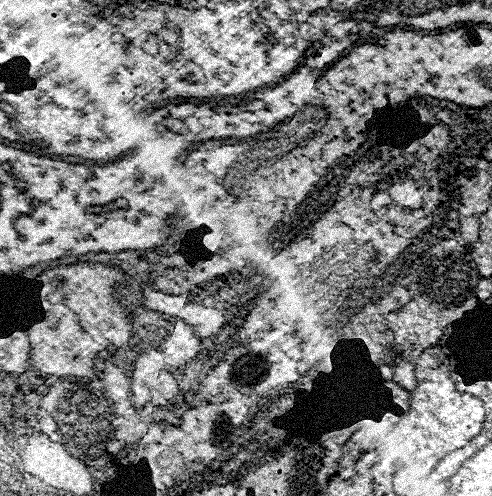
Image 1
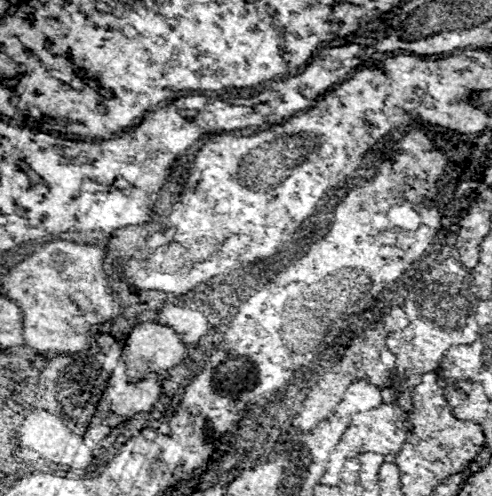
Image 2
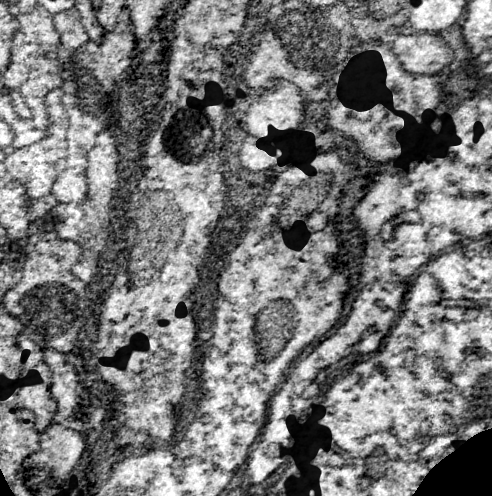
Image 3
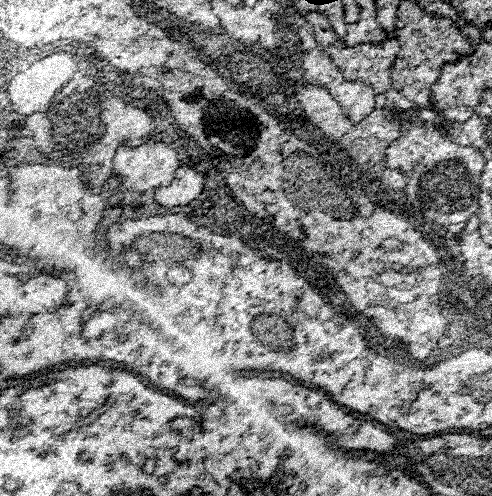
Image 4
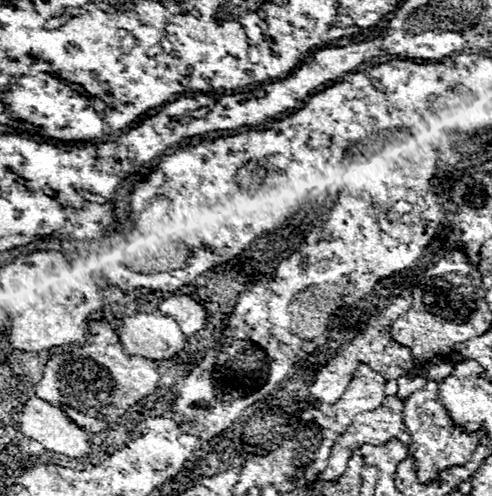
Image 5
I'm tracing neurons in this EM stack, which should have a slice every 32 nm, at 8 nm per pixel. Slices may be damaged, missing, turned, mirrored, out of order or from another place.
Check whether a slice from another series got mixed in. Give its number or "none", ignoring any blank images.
none

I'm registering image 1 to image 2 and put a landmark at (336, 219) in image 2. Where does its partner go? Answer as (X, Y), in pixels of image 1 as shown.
(336, 195)

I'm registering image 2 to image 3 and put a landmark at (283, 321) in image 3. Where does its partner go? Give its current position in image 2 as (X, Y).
(254, 167)

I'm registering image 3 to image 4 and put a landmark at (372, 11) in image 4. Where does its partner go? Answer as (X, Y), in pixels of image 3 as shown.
(6, 124)

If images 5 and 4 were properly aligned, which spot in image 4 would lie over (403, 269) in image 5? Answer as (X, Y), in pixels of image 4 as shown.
(399, 219)

